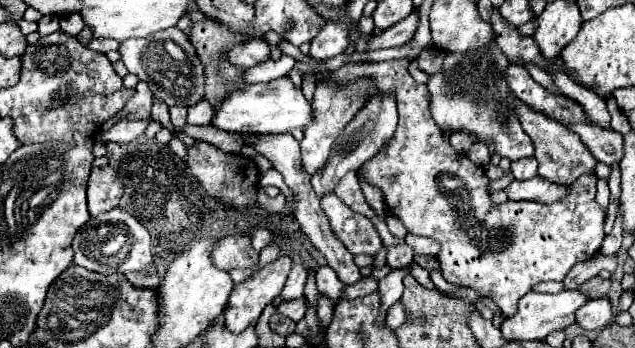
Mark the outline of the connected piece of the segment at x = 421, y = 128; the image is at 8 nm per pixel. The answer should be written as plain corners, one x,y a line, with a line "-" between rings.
390,60
376,64
344,64
334,70
332,76
336,80
354,80
358,76
370,76
376,80
378,94
394,92
398,100
400,122
392,140
372,158
362,170
368,184
382,188
384,200
390,208
390,214
398,216
406,230
416,236
428,236
440,244
440,270
446,282
460,284
476,290
480,296
490,296
498,308
506,316
514,316
518,312
518,302
526,296
536,284
554,280
562,282
570,268
578,262
590,260
602,246
604,240
604,212
594,200
596,194
596,176
580,176
568,188
570,192
552,204
540,202
504,202
500,206
490,202
488,184
490,178
484,174
484,168
476,166
468,160
466,154
456,152
448,138
432,124
432,116
428,116
428,88
424,84
414,82
408,74
408,60

